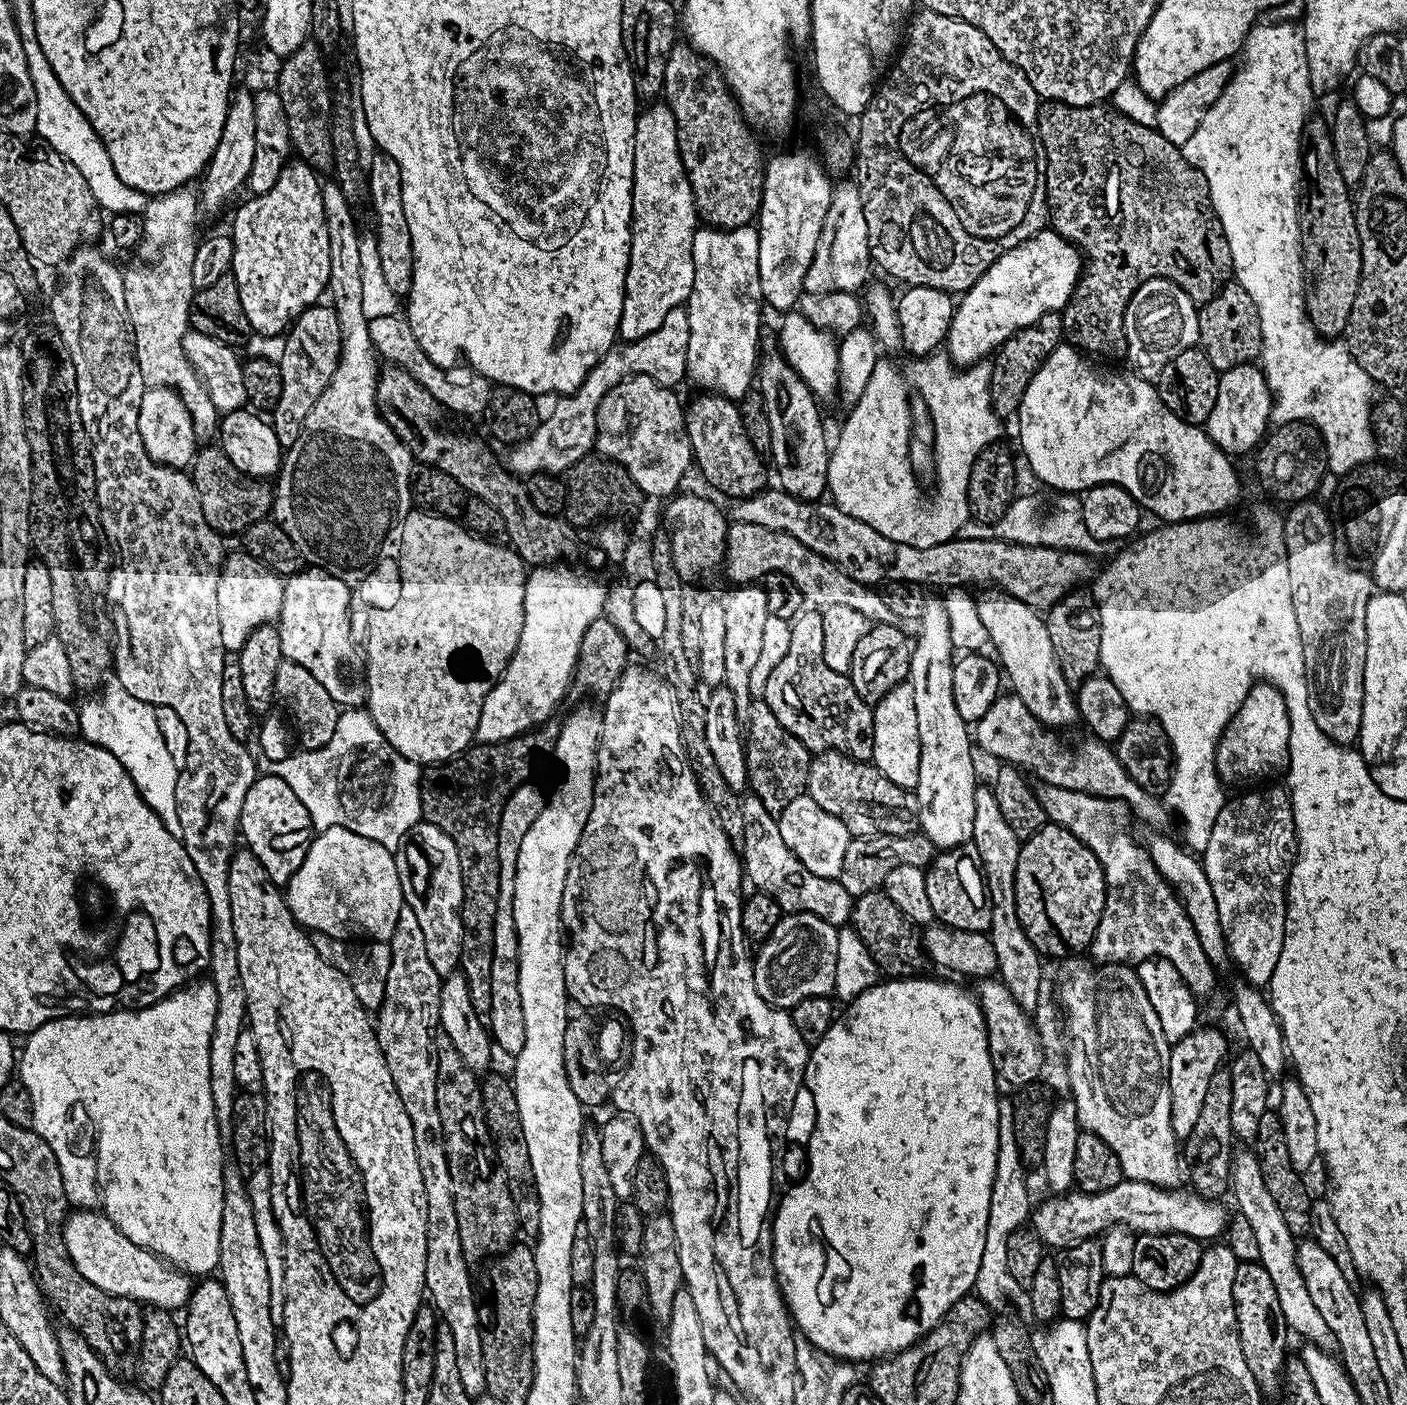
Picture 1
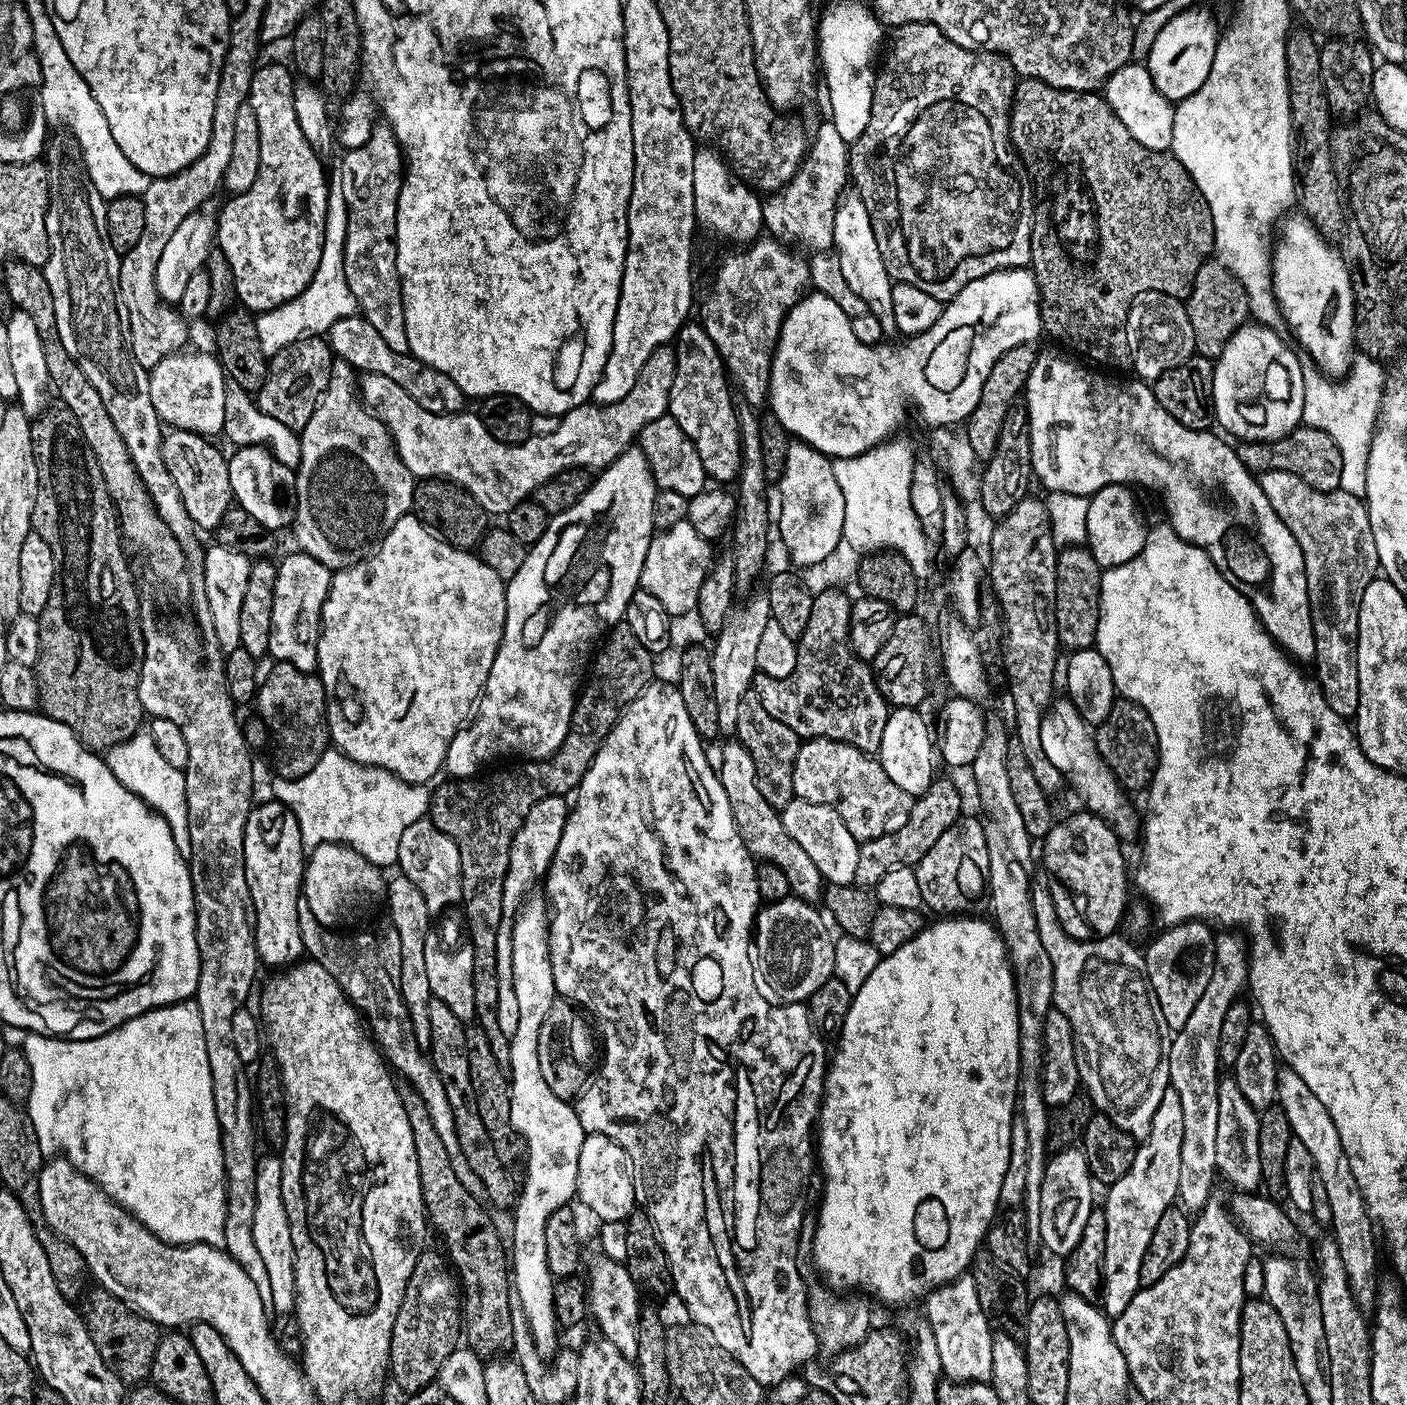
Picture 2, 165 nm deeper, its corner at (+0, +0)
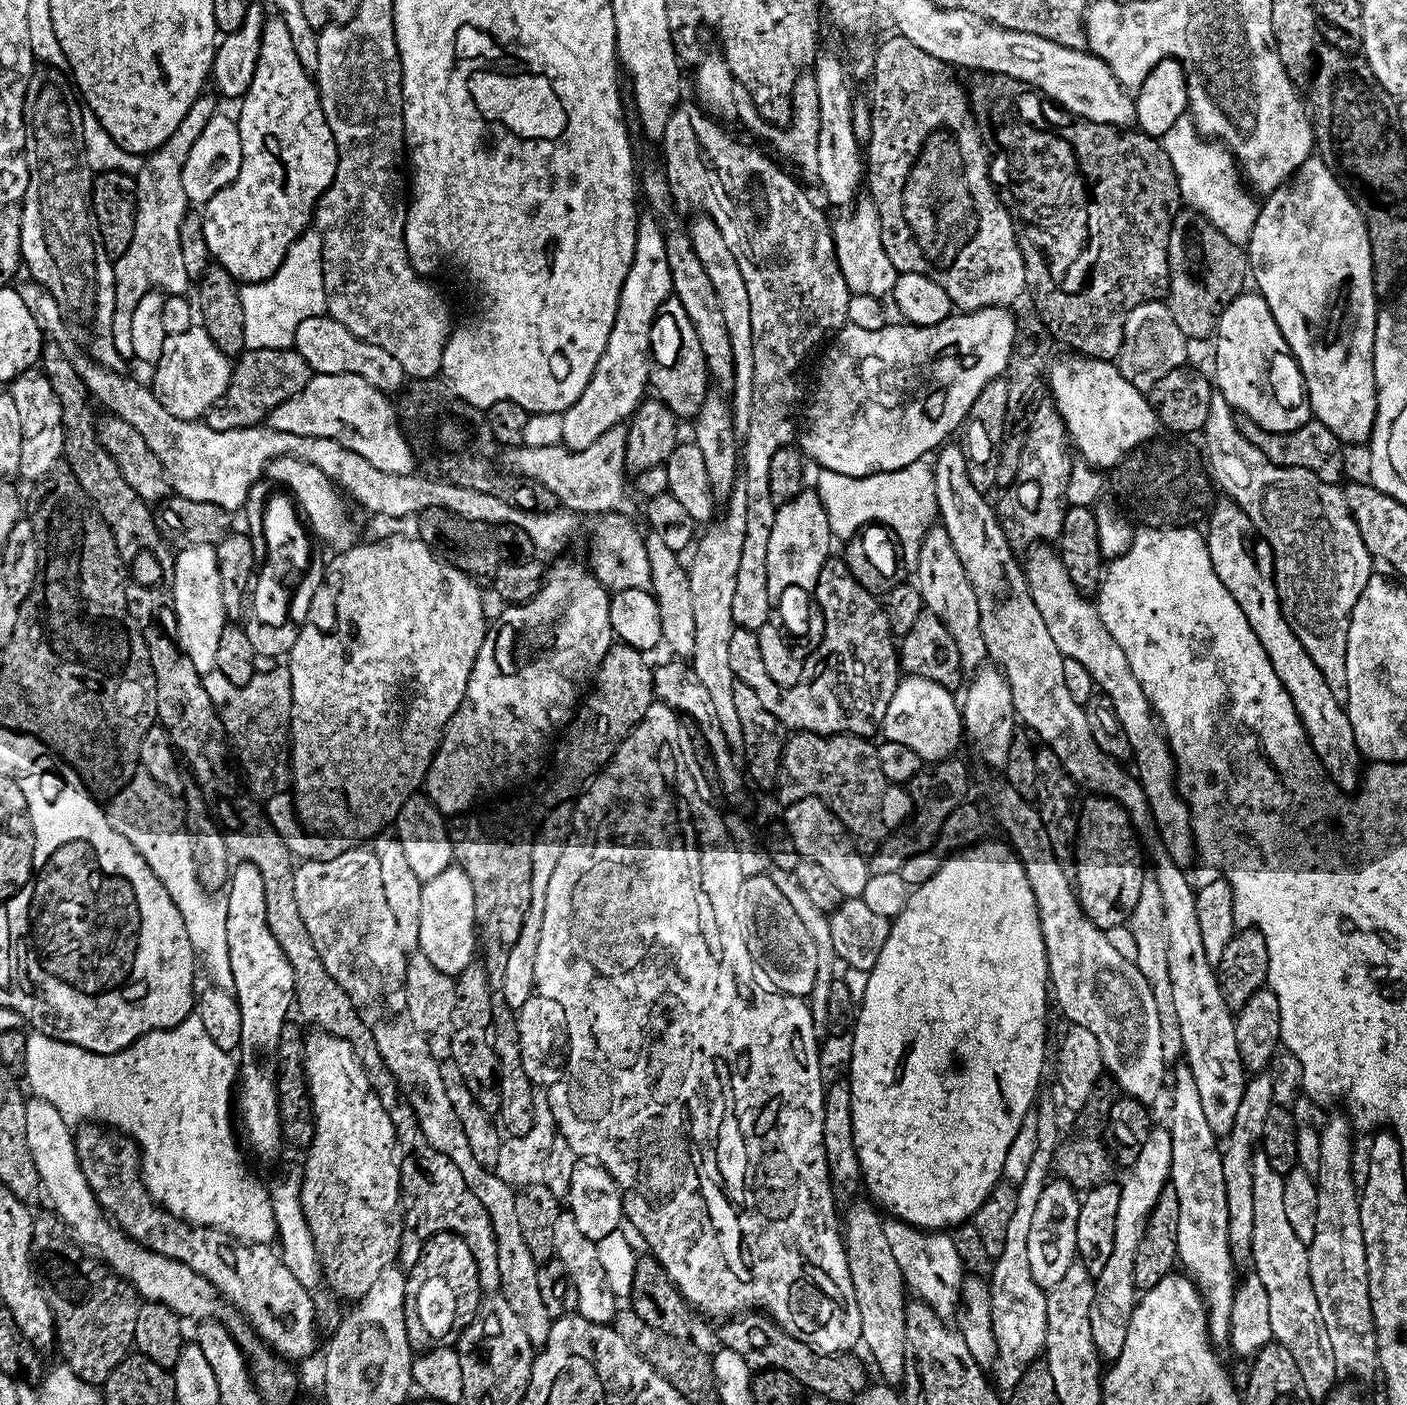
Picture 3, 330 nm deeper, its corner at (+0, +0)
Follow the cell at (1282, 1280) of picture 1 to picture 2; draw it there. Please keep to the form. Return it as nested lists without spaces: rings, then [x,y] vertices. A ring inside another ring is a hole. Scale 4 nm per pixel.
[[[1231,1078],[1221,1079],[1217,1083],[1218,1092],[1218,1134],[1214,1158],[1216,1170],[1233,1184],[1237,1193],[1255,1193],[1261,1187],[1262,1162],[1258,1162],[1258,1126],[1259,1115],[1238,1090],[1238,1082]]]

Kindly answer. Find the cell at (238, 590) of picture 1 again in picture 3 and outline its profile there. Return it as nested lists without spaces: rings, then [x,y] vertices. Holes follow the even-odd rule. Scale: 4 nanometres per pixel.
[[[190,546],[175,553],[173,578],[170,581],[170,597],[176,612],[179,628],[179,646],[193,662],[194,670],[201,674],[213,671],[218,658],[218,640],[226,623],[222,606],[222,578],[215,547]]]

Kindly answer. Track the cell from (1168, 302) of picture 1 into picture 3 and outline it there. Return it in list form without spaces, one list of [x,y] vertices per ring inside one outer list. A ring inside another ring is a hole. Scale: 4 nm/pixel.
[[[1159,299],[1145,300],[1126,318],[1124,341],[1120,347],[1118,367],[1122,378],[1130,382],[1130,386],[1147,390],[1162,378],[1162,374],[1170,374],[1170,370],[1185,367],[1190,341],[1178,330],[1178,322],[1170,314],[1167,303]]]

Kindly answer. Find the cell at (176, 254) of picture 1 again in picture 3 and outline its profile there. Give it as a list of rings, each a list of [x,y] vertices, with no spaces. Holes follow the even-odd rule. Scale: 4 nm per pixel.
[[[201,94],[192,108],[182,118],[178,130],[145,159],[141,172],[134,176],[136,182],[136,229],[126,254],[115,257],[112,269],[116,279],[116,311],[131,314],[146,293],[159,290],[164,294],[184,294],[190,281],[186,266],[182,266],[180,249],[180,224],[190,210],[190,201],[182,186],[182,166],[190,146],[198,142],[198,134],[206,130],[206,122],[217,115],[217,97]]]

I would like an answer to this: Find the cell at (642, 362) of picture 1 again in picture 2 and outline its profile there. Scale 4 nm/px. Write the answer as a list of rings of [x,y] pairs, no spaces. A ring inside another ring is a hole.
[[[675,347],[656,348],[654,354],[650,354],[650,358],[646,358],[646,366],[642,366],[642,370],[638,374],[638,382],[634,382],[634,387],[630,390],[630,394],[626,394],[626,398],[613,404],[589,402],[578,406],[560,417],[558,430],[545,436],[533,434],[523,444],[503,444],[501,440],[496,440],[494,434],[490,434],[490,430],[486,430],[479,415],[472,413],[471,416],[471,411],[434,414],[418,402],[414,402],[414,398],[410,398],[410,394],[402,386],[398,386],[397,382],[386,378],[383,374],[363,373],[358,380],[358,395],[361,401],[387,426],[401,462],[406,466],[406,470],[412,472],[413,477],[436,477],[449,480],[470,493],[493,517],[499,516],[500,518],[519,503],[527,501],[535,493],[536,488],[542,486],[542,482],[554,478],[559,472],[564,472],[568,468],[603,470],[613,464],[623,452],[628,451],[645,426],[662,418],[667,413],[670,402],[670,386],[674,386],[675,369]]]

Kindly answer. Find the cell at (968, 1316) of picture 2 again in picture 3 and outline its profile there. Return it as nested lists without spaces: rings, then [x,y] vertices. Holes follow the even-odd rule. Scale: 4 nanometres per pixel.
[[[888,1218],[884,1220],[886,1239],[890,1242],[890,1251],[898,1262],[907,1291],[915,1299],[923,1300],[931,1306],[946,1322],[957,1315],[960,1302],[960,1288],[964,1285],[966,1275],[963,1264],[954,1250],[951,1235],[944,1230],[925,1230],[905,1224],[902,1220]]]

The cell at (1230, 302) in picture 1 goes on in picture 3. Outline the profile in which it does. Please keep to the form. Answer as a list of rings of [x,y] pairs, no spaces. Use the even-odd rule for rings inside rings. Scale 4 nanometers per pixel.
[[[1181,210],[1172,220],[1172,229],[1168,239],[1168,291],[1166,303],[1174,322],[1178,322],[1178,330],[1196,342],[1203,336],[1211,337],[1215,333],[1216,325],[1220,323],[1222,314],[1234,298],[1238,298],[1245,291],[1250,280],[1248,267],[1248,253],[1241,245],[1235,244],[1222,234],[1221,230],[1211,224],[1207,217],[1199,211]]]

